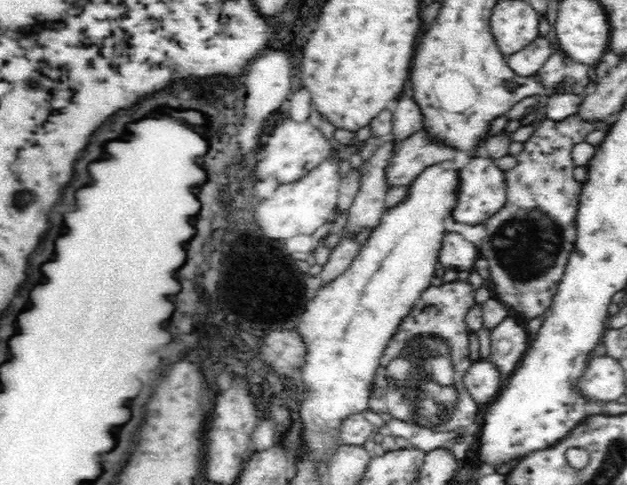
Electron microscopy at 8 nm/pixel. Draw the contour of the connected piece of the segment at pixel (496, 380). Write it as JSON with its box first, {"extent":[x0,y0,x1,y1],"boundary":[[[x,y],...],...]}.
{"extent":[463,358,504,403],"boundary":[[[480,358],[472,363],[463,377],[463,384],[477,403],[492,403],[503,389],[504,382],[496,367]]]}

